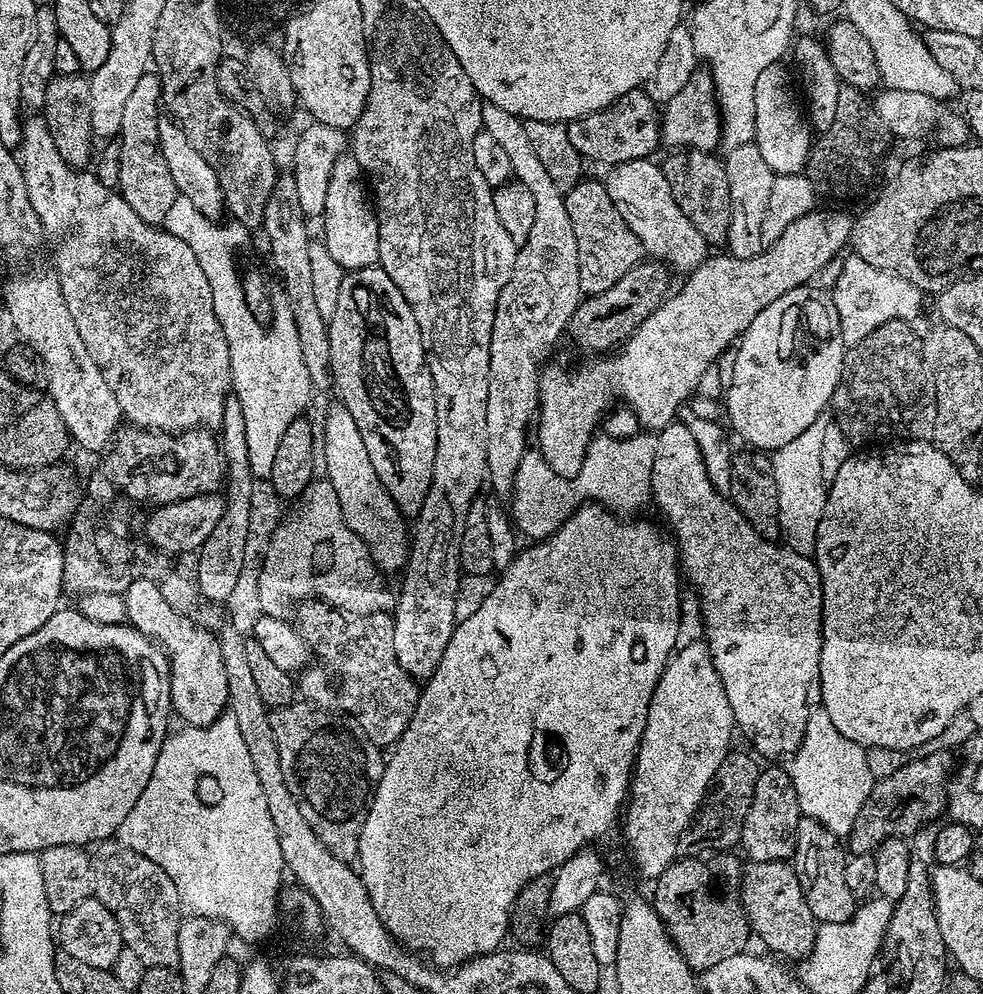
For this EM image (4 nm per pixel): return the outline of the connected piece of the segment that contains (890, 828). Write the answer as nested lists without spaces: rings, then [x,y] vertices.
[[[951,751],[912,758],[906,766],[890,777],[876,780],[872,793],[862,806],[854,826],[848,831],[846,848],[849,853],[872,852],[886,838],[910,838],[918,829],[931,825],[939,812],[945,811],[948,802],[948,782],[954,771]]]

